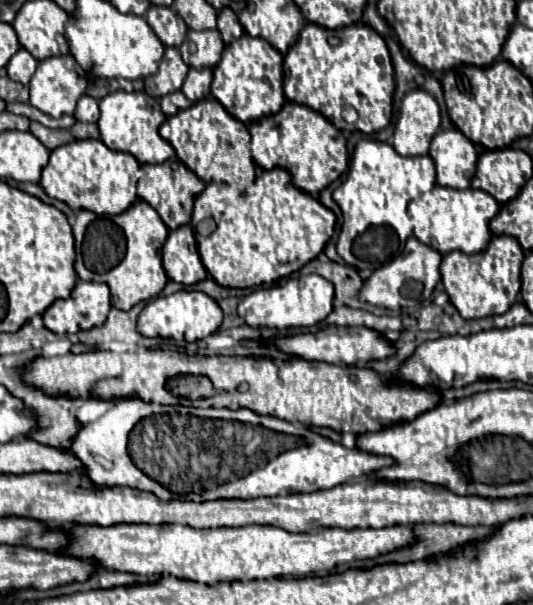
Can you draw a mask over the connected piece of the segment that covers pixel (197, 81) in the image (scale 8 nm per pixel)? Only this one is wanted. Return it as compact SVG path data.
M191 67L187 77L185 77L185 83L183 83L181 91L187 95L187 99L191 103L195 103L195 101L205 99L205 97L211 95L211 79L213 79L211 69L195 69L195 67Z

